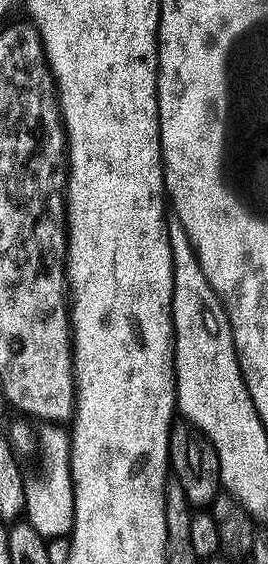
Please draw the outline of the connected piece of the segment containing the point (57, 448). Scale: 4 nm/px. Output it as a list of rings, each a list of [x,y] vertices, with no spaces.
[[[45,424],[35,434],[35,446],[41,449],[41,482],[30,481],[25,488],[24,521],[39,532],[39,536],[50,540],[72,535],[75,520],[75,492],[69,467],[70,431],[61,424]]]

